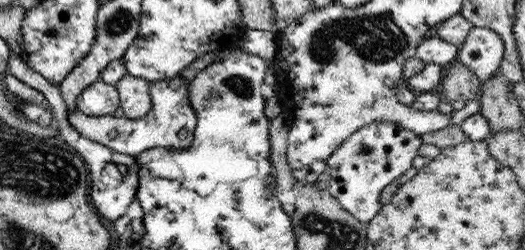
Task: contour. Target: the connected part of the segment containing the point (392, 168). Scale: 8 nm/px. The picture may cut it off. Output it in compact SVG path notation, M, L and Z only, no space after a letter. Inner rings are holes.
M372 122L353 132L328 158L330 179L327 190L336 198L337 202L340 202L344 210L347 210L360 222L367 224L383 206L380 203L380 192L390 182L402 176L408 168L412 168L413 160L422 144L421 135L404 129L398 122Z

